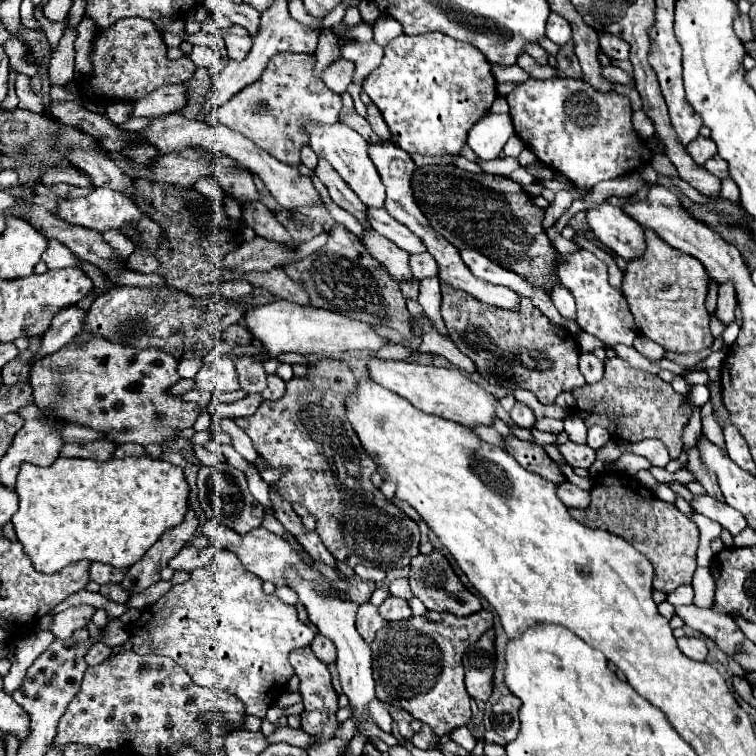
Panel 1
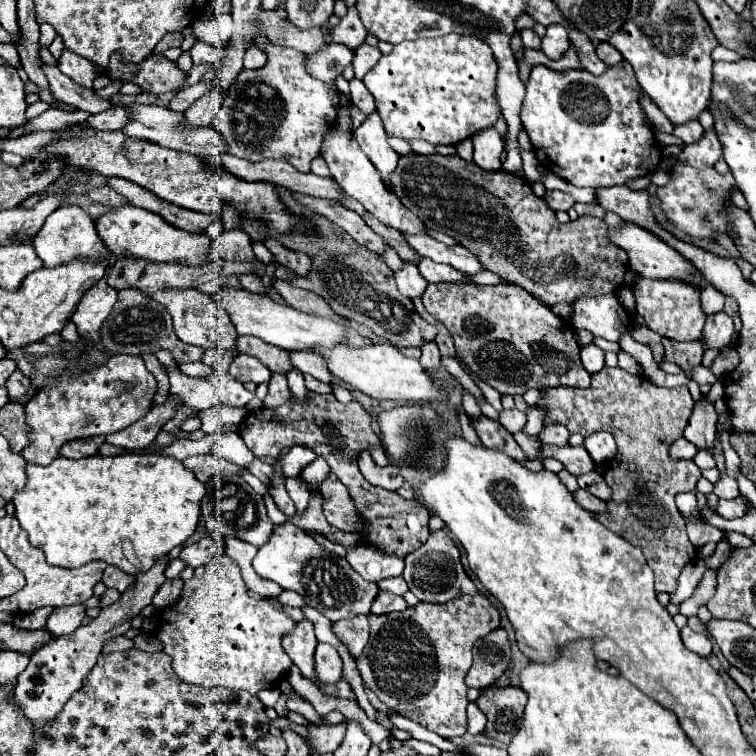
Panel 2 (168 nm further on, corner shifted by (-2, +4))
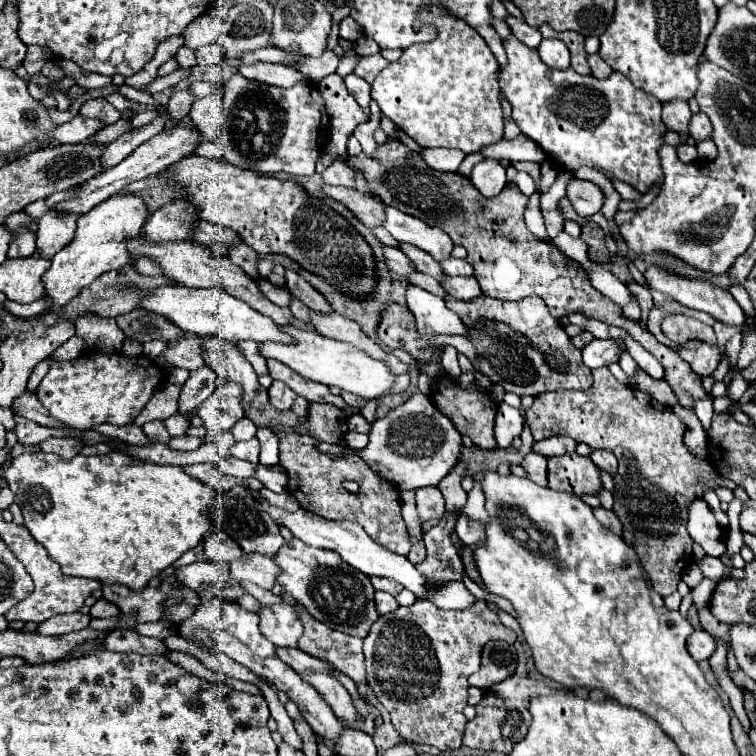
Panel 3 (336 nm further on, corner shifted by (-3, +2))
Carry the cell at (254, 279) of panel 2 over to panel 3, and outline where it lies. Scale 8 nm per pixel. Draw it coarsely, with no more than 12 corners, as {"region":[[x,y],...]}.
{"region":[[267,279],[257,281],[271,303],[287,307],[291,293],[271,285]]}

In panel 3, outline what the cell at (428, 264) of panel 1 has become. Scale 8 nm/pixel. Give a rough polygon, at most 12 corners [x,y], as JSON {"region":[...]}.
{"region":[[447,277],[439,283],[449,295],[471,301],[479,295],[479,283],[469,277]]}

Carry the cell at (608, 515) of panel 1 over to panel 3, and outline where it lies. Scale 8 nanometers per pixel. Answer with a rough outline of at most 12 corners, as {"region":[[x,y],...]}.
{"region":[[593,369],[535,397],[535,441],[619,459],[615,515],[653,589],[693,563],[687,503],[733,481],[673,407]]}

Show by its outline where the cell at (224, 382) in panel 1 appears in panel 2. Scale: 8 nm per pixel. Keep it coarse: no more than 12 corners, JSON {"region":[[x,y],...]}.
{"region":[[166,367],[170,393],[204,411],[244,407],[254,395],[230,373],[188,377]]}

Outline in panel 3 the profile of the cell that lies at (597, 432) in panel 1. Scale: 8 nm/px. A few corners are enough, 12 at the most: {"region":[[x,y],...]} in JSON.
{"region":[[601,449],[591,451],[593,459],[599,469],[615,475],[617,459],[613,453]]}

